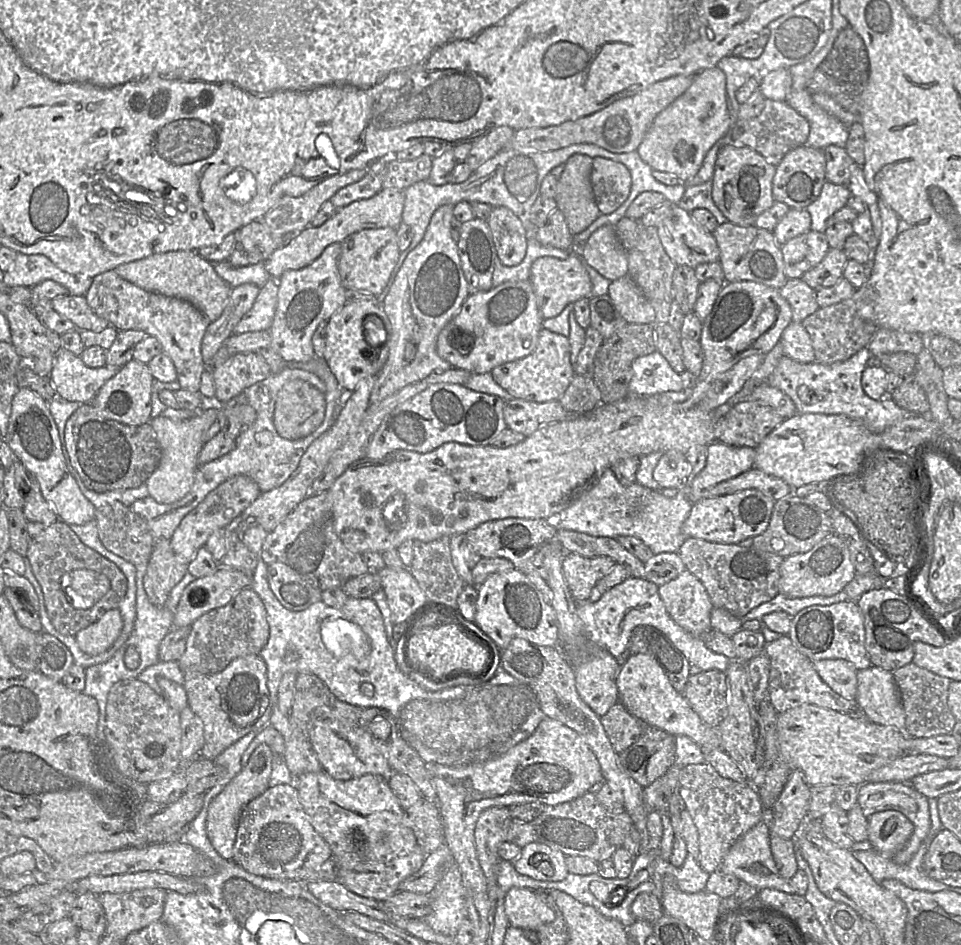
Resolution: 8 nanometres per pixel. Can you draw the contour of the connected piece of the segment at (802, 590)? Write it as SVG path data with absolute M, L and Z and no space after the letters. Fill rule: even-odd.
M833 534L820 541L808 552L783 559L779 568L778 592L788 598L833 596L852 581L856 574L845 543Z

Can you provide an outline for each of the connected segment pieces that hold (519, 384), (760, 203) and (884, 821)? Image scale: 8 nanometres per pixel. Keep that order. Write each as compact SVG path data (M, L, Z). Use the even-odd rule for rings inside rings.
M542 328L535 350L528 356L503 363L491 370L491 376L514 399L532 402L559 400L576 374L570 359L568 336Z
M727 144L717 154L712 182L712 199L726 219L736 225L754 225L760 214L775 203L772 181L776 166L748 147Z
M887 810L867 817L868 841L885 858L892 859L909 840L914 825L901 812Z

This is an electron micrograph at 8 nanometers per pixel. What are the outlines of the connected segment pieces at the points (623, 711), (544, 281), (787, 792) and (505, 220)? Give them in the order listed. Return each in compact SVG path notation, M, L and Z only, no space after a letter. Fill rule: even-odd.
M620 702L601 716L601 723L618 754L634 744L642 735L644 727L648 726L634 717Z
M579 250L574 252L566 259L540 257L531 265L528 280L532 284L538 309L544 319L557 316L567 305L574 304L579 299L589 298L592 283L586 269L588 264L577 254Z
M791 769L783 791L772 808L771 835L784 839L794 838L797 829L807 817L810 795L810 786L803 773Z
M493 207L486 222L490 228L499 261L505 266L521 263L527 250L527 231L507 207Z

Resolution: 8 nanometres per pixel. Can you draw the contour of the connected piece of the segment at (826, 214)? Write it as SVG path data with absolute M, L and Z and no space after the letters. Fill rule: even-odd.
M826 181L819 197L806 208L811 216L811 230L824 232L827 221L846 206L851 196L846 186Z

